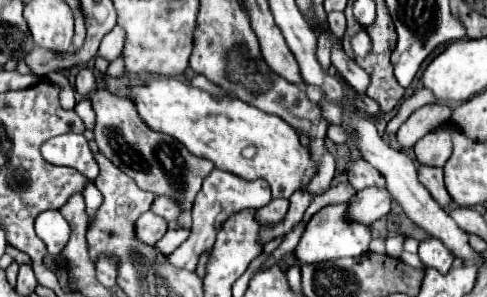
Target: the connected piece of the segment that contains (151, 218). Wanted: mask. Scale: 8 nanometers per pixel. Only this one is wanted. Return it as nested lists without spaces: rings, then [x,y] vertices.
[[[146,211],[136,221],[136,237],[148,245],[158,243],[166,233],[166,229],[168,229],[168,221],[152,211]]]

